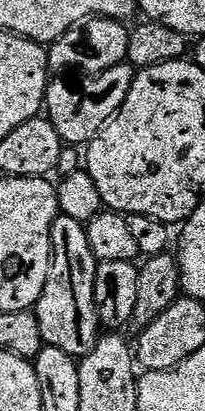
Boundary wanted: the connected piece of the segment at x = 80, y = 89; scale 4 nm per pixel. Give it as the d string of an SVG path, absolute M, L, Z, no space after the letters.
M122 62L100 74L52 77L47 83L45 117L57 128L57 136L69 146L89 144L107 127L108 122L125 104L129 88L133 88L137 70L130 62Z

